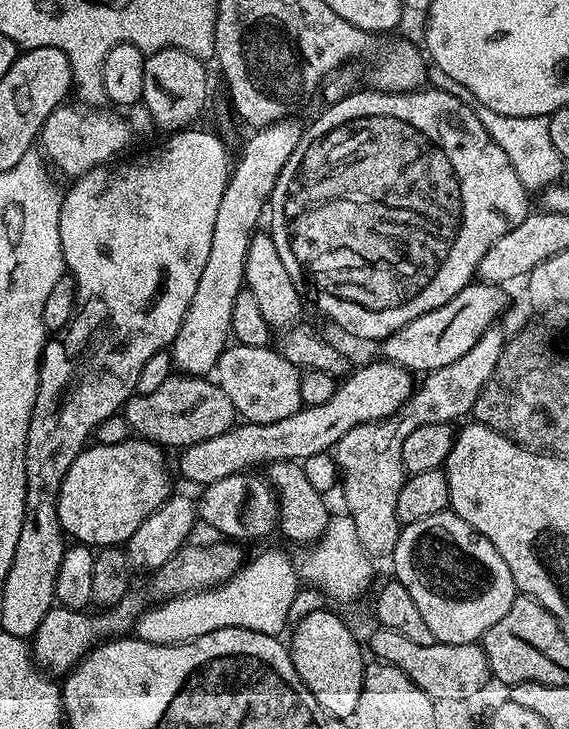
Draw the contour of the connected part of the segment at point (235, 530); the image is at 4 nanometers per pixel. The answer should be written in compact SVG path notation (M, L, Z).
M235 472L230 478L218 478L218 482L207 485L204 492L198 496L198 516L204 520L216 532L221 532L221 537L232 542L245 542L244 540L260 540L263 536L275 533L280 518L280 505L276 503L276 494L272 491L272 485L260 474L249 474L248 472Z

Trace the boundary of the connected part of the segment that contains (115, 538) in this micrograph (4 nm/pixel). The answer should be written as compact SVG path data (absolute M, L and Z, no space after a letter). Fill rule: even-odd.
M139 438L85 447L66 470L56 499L58 522L65 537L96 550L127 545L134 530L173 495L164 455L165 449L159 444Z

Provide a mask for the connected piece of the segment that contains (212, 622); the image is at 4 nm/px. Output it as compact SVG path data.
M260 552L249 559L244 567L226 584L217 588L208 588L205 592L187 592L181 596L170 596L156 602L153 608L145 607L136 617L135 635L142 642L151 644L184 644L194 638L202 638L202 634L210 634L214 630L241 628L254 630L267 636L279 637L284 627L290 624L290 606L294 603L297 592L302 588L302 580L298 575L297 565L284 552Z

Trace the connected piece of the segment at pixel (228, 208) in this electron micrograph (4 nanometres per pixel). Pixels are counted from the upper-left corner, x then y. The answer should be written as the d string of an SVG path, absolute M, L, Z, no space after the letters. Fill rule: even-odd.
M296 118L275 120L273 124L255 129L251 133L253 136L245 142L240 157L237 160L235 157L228 185L222 194L222 203L218 206L218 218L214 218L214 238L210 238L206 267L202 270L202 278L198 278L198 287L194 290L194 298L190 298L190 306L186 306L182 326L178 326L178 334L170 345L173 365L181 373L207 377L229 343L234 298L238 298L245 287L244 263L248 246L257 231L256 223L260 215L263 212L265 215L266 205L272 199L282 166L286 166L290 154L294 154L294 146L298 146L301 131L302 124Z

